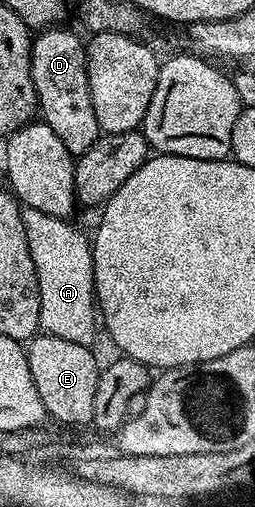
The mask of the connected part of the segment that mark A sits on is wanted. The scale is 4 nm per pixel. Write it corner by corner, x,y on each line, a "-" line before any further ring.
23,208
22,218
24,219
24,231
28,235
28,247
32,255
32,263
36,267
36,279
40,287
40,329
42,333
50,333
53,337
60,339
68,339
68,343
80,343
81,345
93,346
94,342
94,321
96,325
96,298
94,296
94,250
91,242
78,229
73,229
69,224
69,220
61,217
53,217
44,211
36,211
35,209

